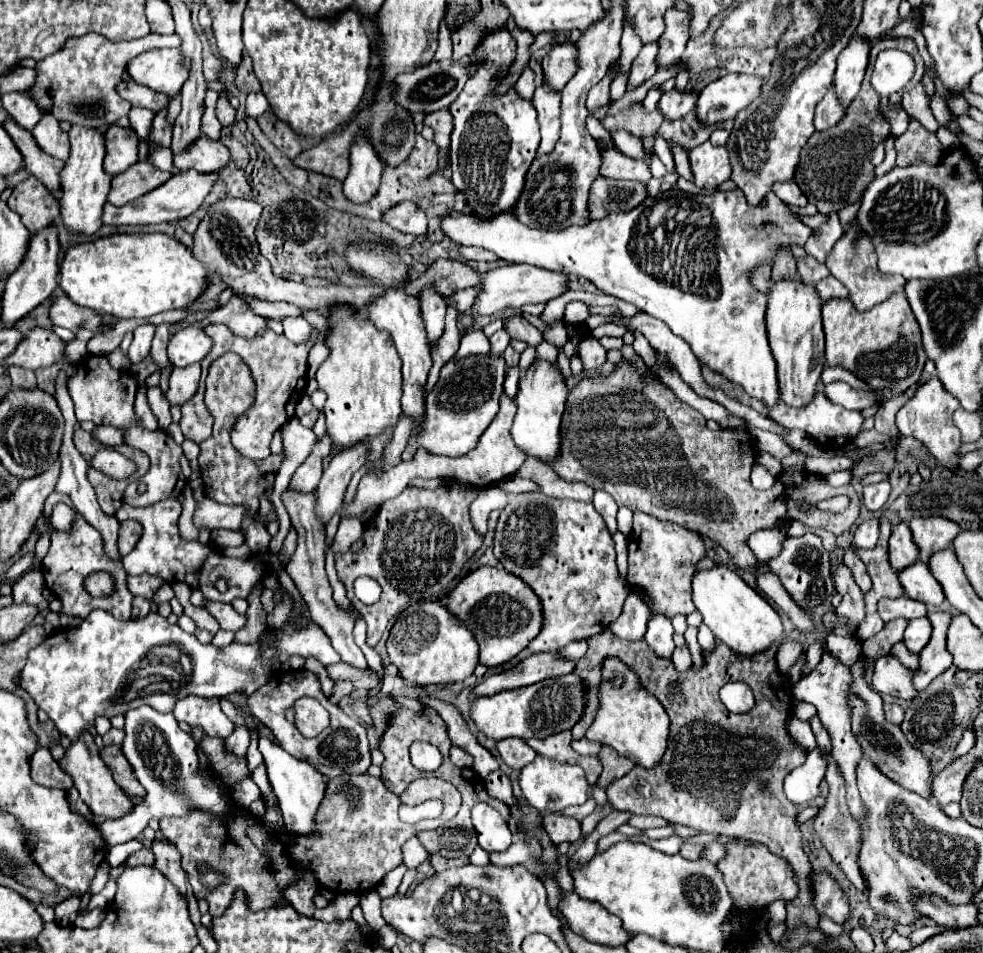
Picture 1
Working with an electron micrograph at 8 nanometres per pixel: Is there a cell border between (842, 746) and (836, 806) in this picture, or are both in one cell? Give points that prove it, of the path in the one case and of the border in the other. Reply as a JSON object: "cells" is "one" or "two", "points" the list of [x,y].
{"cells":"two","points":[[817,713],[827,732],[831,735],[832,755],[836,757],[841,774],[845,779],[847,806],[853,818],[857,819]]}

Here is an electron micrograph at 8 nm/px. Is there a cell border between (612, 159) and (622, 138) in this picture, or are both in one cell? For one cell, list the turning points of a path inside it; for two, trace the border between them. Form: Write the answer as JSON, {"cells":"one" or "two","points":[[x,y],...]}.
{"cells":"two","points":[[610,139],[613,139],[616,149],[619,149],[623,154],[625,154],[625,156],[629,156],[629,158],[634,158],[637,160],[646,160]]}

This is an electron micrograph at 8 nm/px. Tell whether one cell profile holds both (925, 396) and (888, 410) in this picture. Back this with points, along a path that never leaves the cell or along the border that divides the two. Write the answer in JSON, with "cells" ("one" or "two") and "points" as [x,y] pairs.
{"cells":"two","points":[[898,428],[896,427],[897,412],[904,408],[905,404],[909,403],[909,400],[915,395],[917,388],[920,388],[921,384],[927,381]]}

